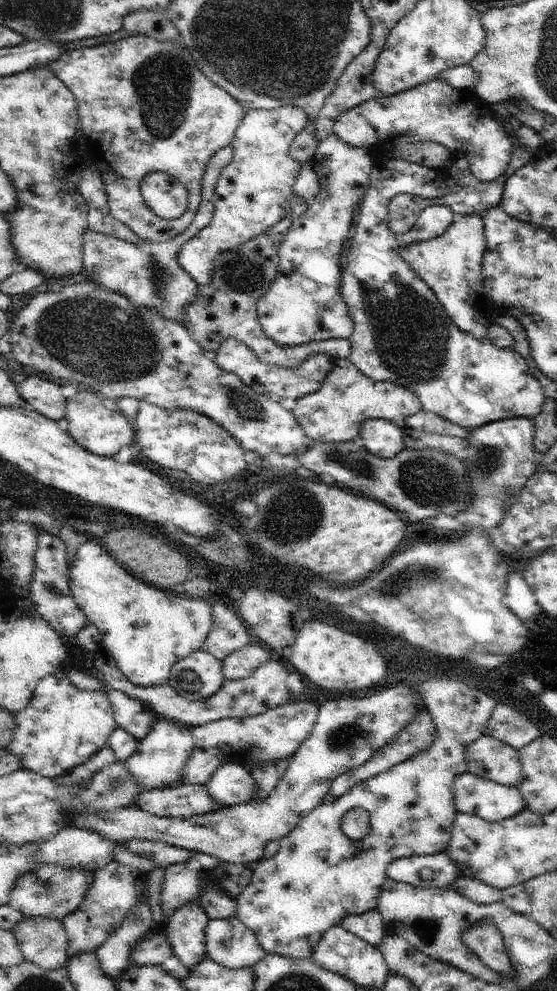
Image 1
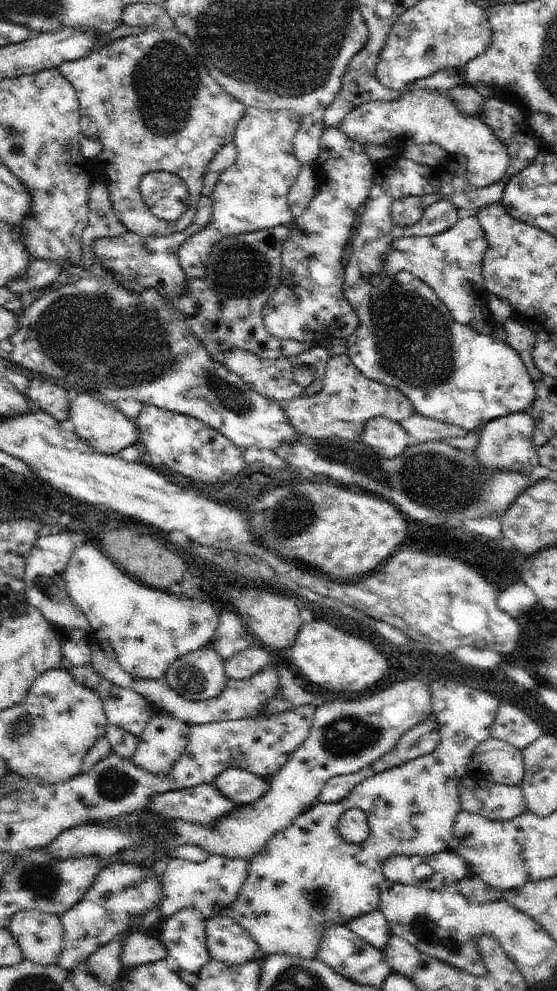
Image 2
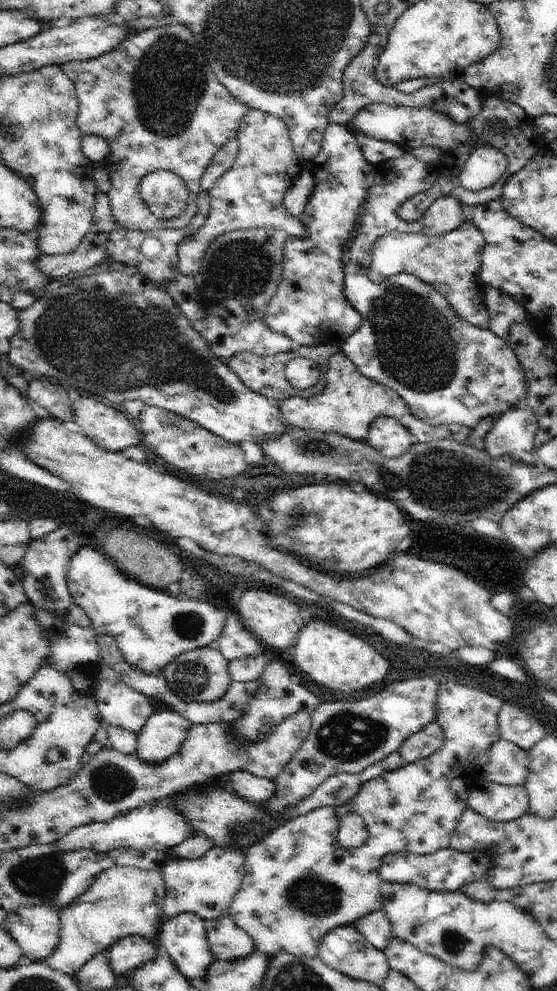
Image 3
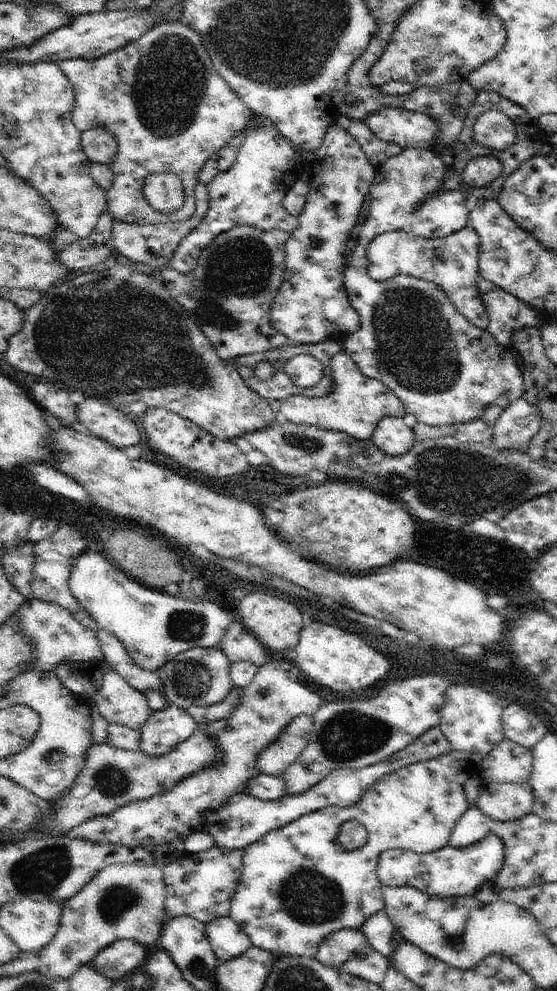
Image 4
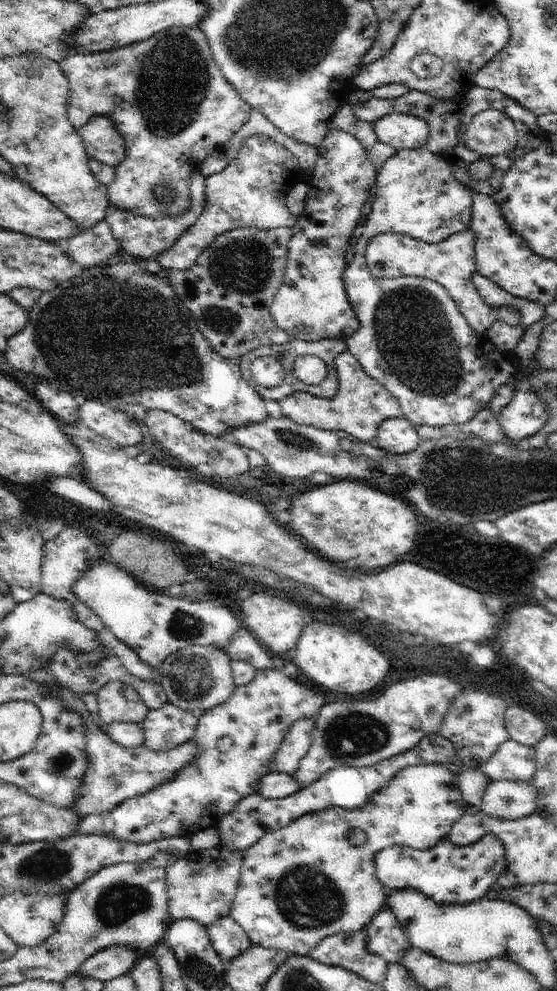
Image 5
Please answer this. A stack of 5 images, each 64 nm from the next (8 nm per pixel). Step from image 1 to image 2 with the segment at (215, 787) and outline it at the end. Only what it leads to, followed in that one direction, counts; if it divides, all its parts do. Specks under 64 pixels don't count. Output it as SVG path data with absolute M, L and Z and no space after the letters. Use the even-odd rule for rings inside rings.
M225 768L221 774L217 774L213 786L225 800L235 804L237 808L251 806L269 792L267 780L261 780L241 768Z

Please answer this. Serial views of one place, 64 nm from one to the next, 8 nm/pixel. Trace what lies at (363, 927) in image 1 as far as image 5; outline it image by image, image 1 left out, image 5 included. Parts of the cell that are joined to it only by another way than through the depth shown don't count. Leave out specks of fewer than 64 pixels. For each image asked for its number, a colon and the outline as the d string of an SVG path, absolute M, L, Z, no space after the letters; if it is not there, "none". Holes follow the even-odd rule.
2: M379 910L369 912L365 916L357 916L349 922L345 922L345 928L351 934L359 936L365 944L369 944L377 950L383 950L387 940L389 940L389 928L387 928L387 922L385 922L385 918Z
3: M383 910L371 912L365 918L359 918L357 922L351 924L361 936L365 936L367 942L373 944L373 948L385 952L387 944L393 940L393 928L391 922L387 920L387 914Z
4: M385 910L371 914L357 930L361 930L367 942L385 958L389 958L389 954L397 950L397 946L403 942L403 938L399 938L399 934L395 932L395 926L391 924Z
5: M387 908L371 918L365 932L369 936L367 948L375 954L381 954L387 960L387 964L397 964L411 948L405 930L397 926L393 912Z

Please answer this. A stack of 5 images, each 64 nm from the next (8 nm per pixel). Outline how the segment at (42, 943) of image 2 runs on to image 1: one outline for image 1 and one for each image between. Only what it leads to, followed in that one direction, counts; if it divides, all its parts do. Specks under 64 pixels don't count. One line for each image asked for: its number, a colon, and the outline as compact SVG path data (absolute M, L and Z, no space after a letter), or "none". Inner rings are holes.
1: M35 916L13 930L21 950L25 952L25 960L41 966L43 970L69 968L69 936L65 930L65 922Z

